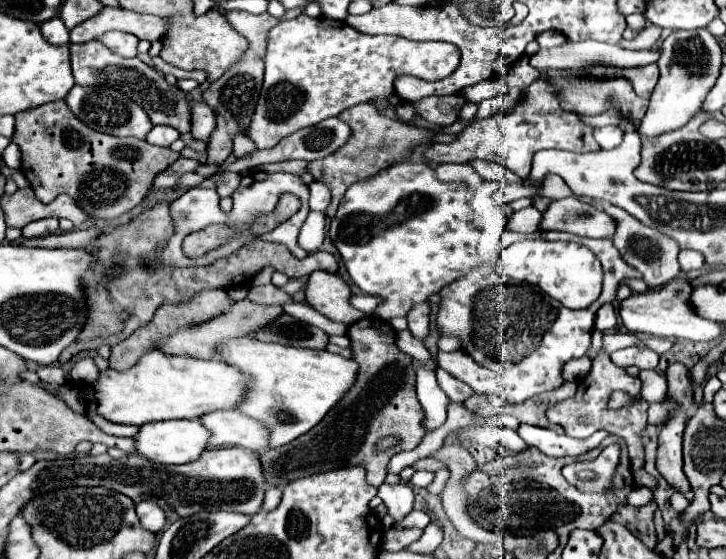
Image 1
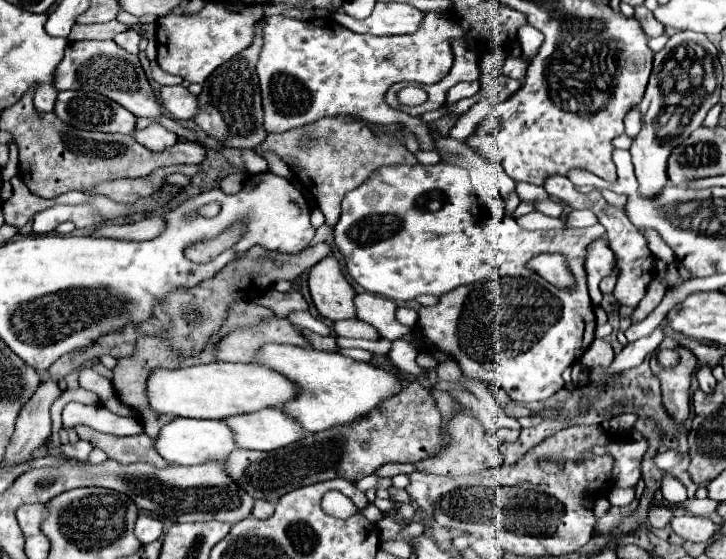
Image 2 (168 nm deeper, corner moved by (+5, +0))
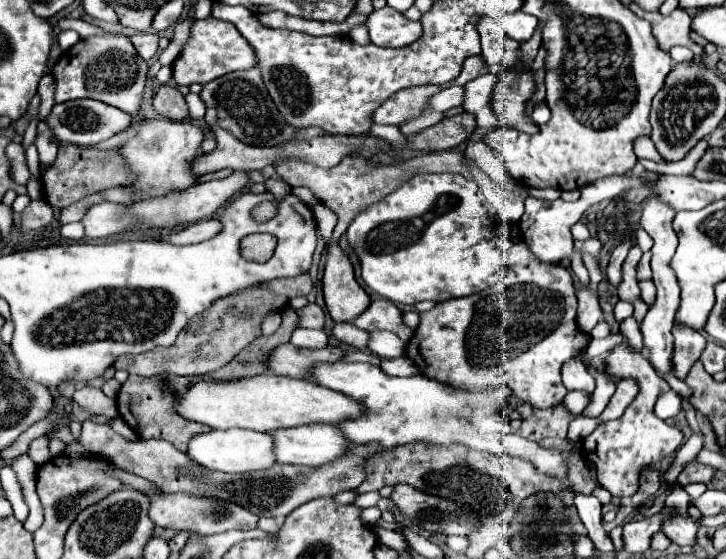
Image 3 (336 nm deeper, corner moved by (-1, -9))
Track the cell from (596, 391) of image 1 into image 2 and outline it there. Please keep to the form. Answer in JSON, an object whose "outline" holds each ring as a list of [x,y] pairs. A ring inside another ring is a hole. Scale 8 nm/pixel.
{"outline":[[[595,338],[593,344],[587,348],[587,352],[581,358],[581,364],[587,368],[597,368],[597,366],[609,366],[613,362],[613,348],[609,346],[609,342]]]}

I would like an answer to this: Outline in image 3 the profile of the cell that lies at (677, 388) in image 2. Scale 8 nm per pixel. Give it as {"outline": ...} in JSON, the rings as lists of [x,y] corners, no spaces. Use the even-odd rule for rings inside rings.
{"outline":[[[673,327],[673,375],[685,379],[705,349],[705,337],[689,327]]]}

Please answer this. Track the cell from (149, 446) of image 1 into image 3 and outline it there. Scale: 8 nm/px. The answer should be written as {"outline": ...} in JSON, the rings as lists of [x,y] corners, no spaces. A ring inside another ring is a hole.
{"outline":[[[225,429],[225,431],[209,431],[195,435],[189,439],[189,447],[185,451],[189,459],[209,471],[223,471],[223,473],[245,473],[245,471],[259,471],[267,469],[275,463],[273,455],[273,439],[267,433],[249,431],[249,429]]]}

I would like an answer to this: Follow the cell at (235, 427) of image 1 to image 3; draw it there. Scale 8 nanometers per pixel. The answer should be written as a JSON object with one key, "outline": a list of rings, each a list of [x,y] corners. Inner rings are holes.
{"outline":[[[299,425],[269,431],[273,435],[273,453],[277,463],[317,467],[341,457],[349,441],[335,425]]]}

